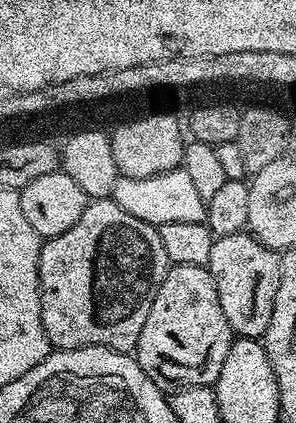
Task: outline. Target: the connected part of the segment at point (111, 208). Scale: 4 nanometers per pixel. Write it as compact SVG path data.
M114 199L91 200L65 234L44 239L39 249L41 322L52 349L96 344L130 353L168 267L156 225L133 218Z

